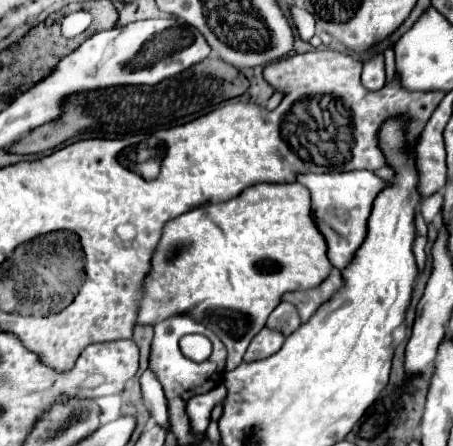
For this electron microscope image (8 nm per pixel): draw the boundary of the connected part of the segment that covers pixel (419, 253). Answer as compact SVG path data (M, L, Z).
M417 234L417 240L415 240L415 244L413 244L413 254L415 254L415 258L417 258L417 266L419 266L419 270L425 268L425 260L427 260L425 244L427 244L427 240L425 240L423 236Z

